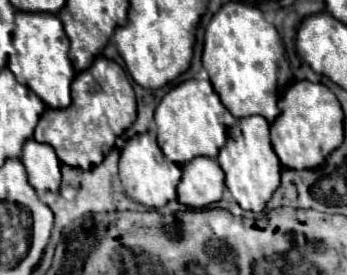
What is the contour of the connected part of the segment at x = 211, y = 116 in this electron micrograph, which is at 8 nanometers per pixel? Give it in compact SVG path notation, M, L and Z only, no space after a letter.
M187 80L169 90L155 108L155 124L159 146L167 160L187 164L197 156L215 158L217 150L225 144L227 130L235 126L233 114L221 104L209 80Z

